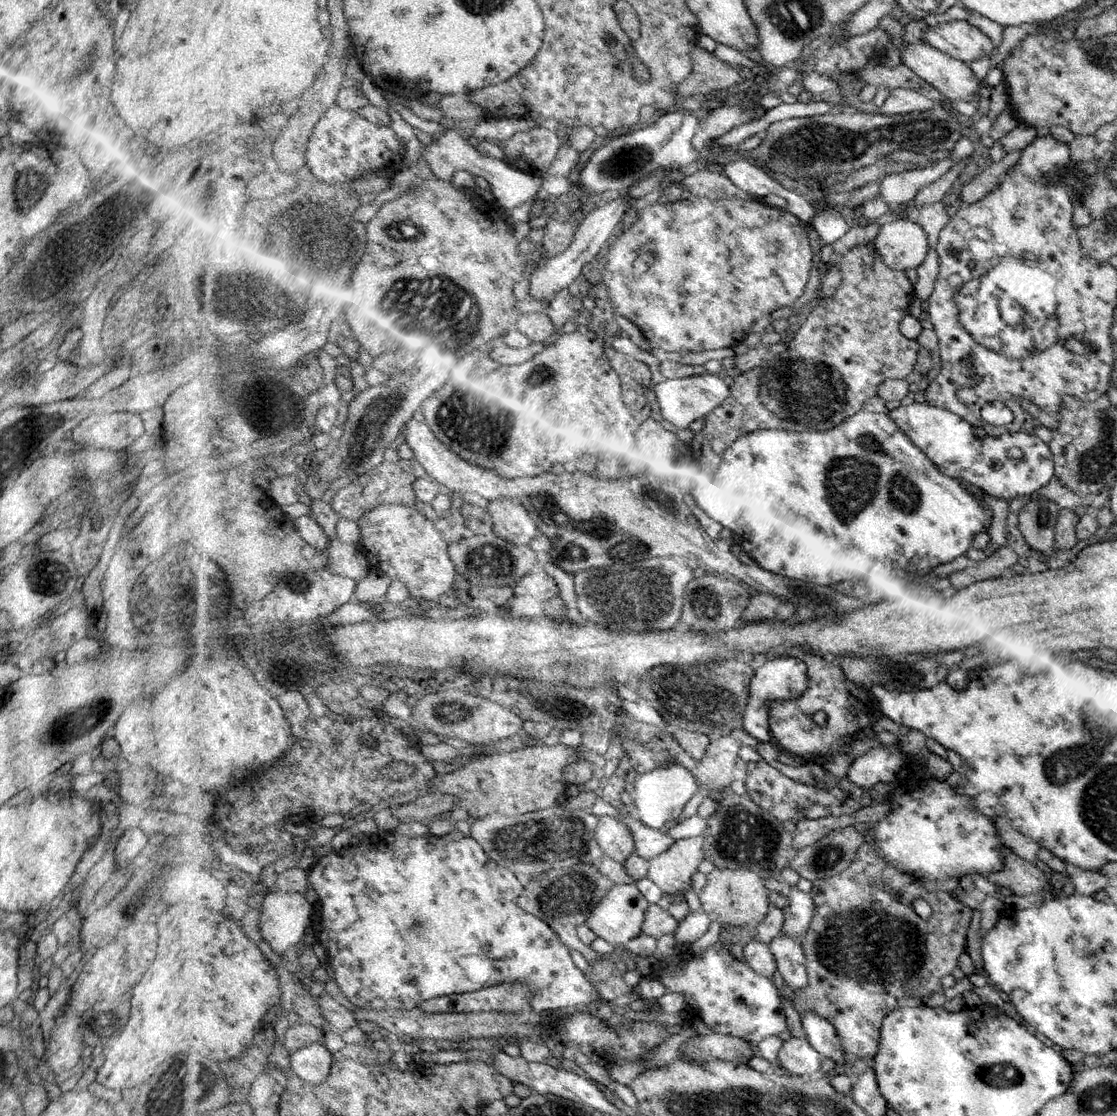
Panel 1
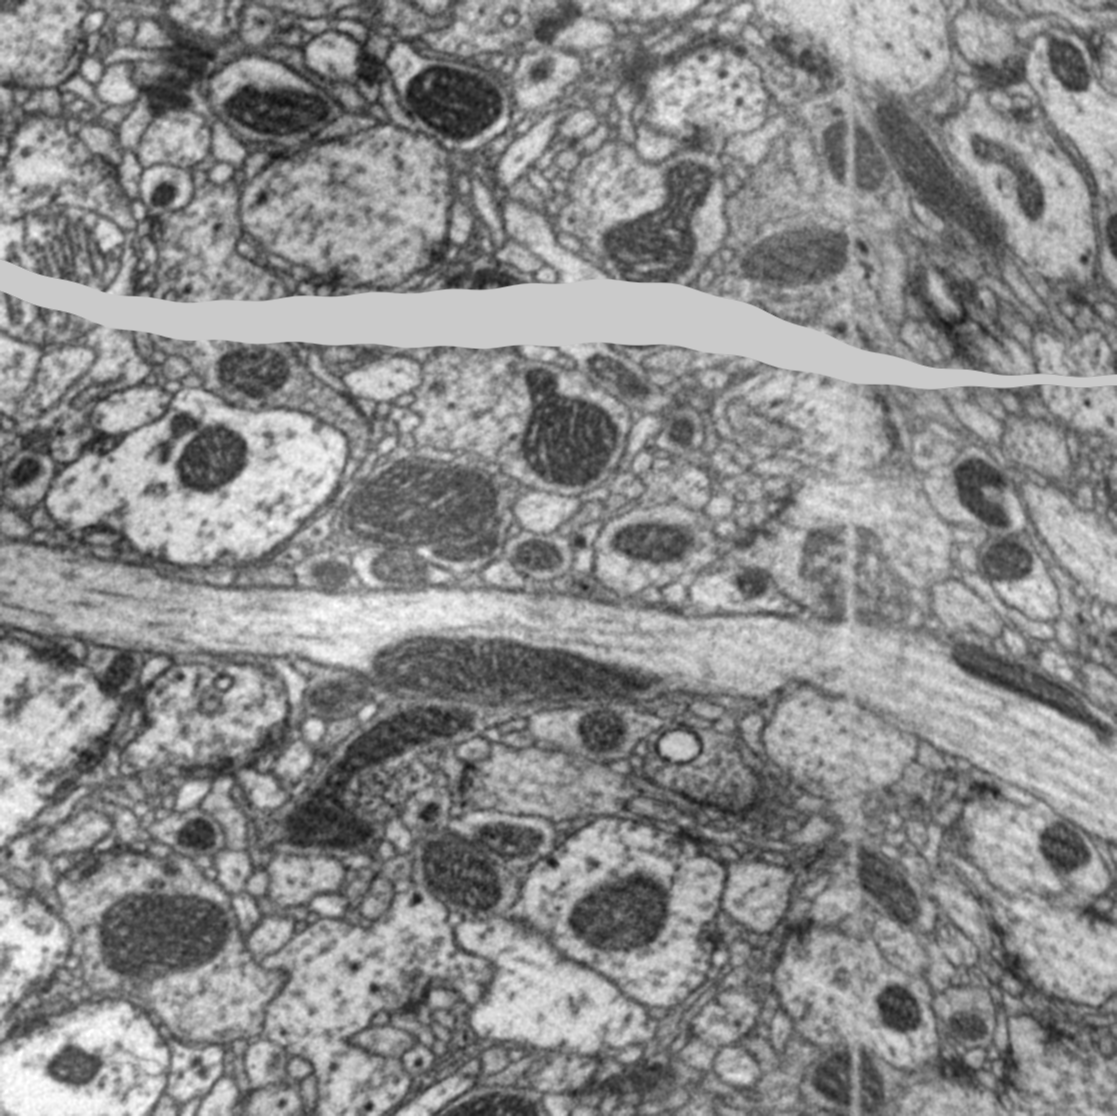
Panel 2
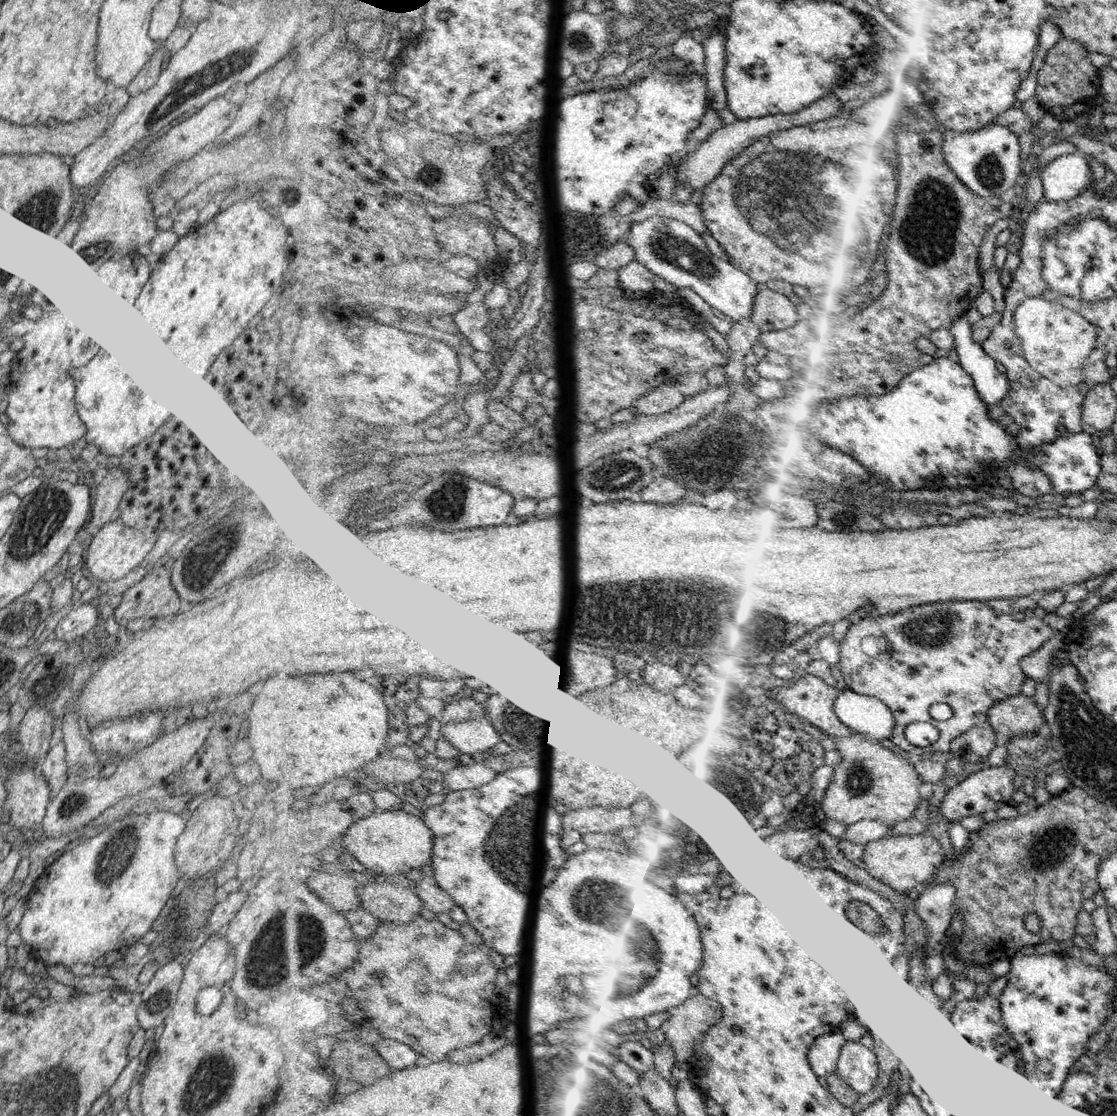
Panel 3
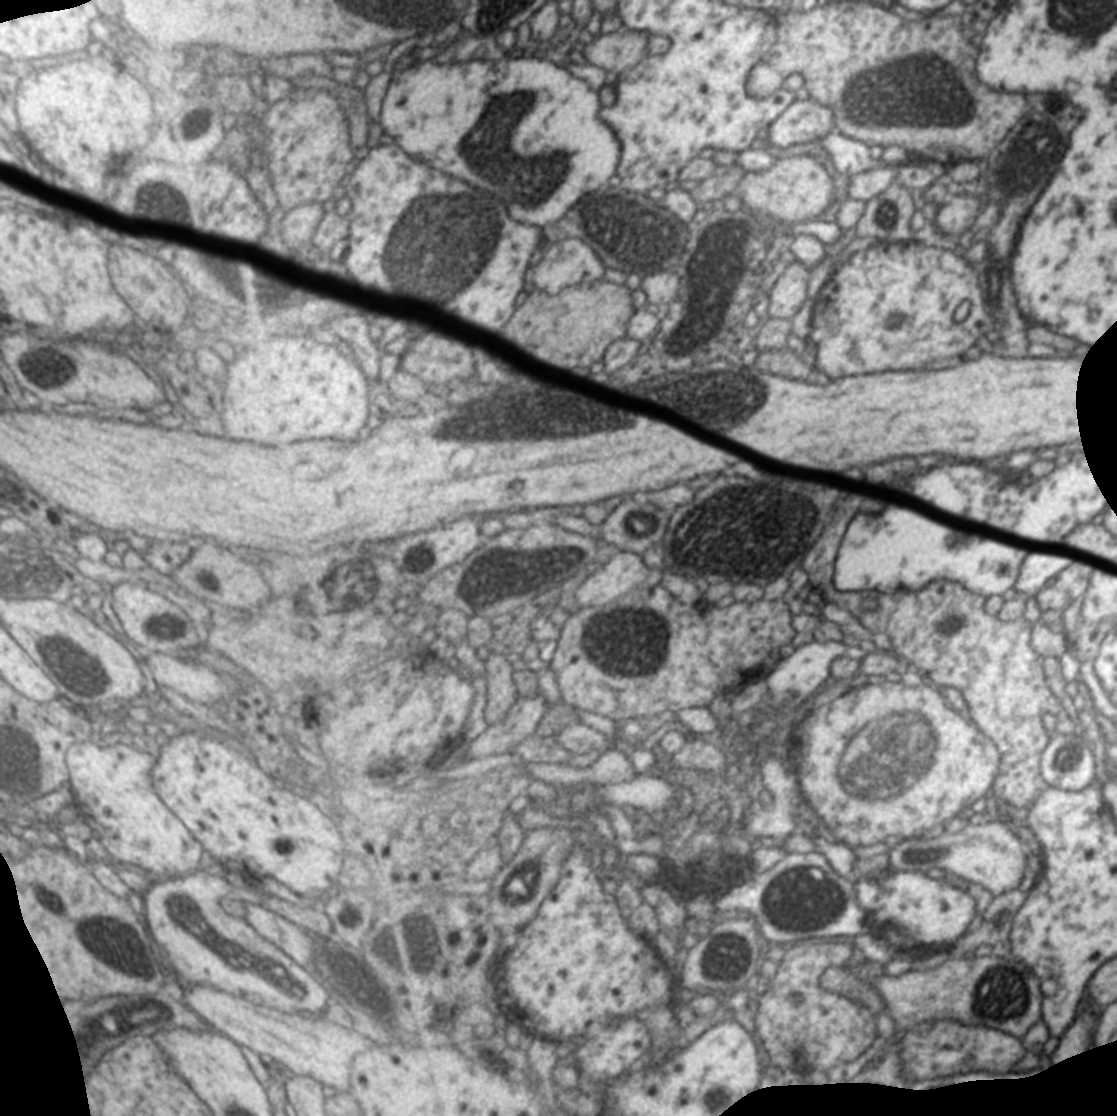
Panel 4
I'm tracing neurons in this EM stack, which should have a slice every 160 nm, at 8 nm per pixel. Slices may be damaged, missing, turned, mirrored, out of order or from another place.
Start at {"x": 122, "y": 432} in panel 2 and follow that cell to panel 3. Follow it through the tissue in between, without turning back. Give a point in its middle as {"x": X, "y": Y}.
{"x": 992, "y": 385}

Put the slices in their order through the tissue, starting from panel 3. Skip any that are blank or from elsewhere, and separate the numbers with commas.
3, 4, 2, 1

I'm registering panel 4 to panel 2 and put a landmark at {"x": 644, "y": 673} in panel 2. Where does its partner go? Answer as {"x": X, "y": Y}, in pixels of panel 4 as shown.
{"x": 495, "y": 434}

